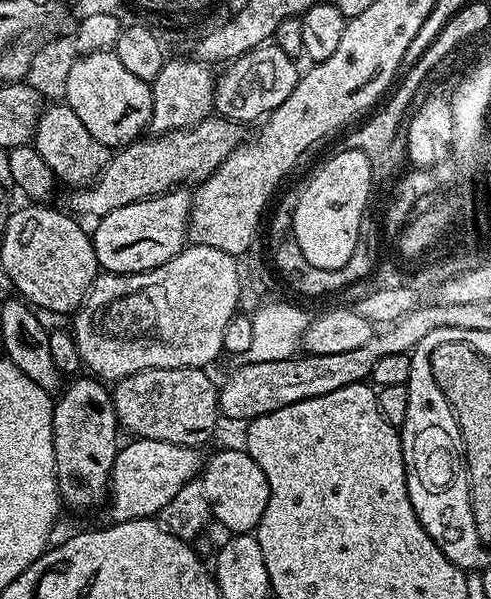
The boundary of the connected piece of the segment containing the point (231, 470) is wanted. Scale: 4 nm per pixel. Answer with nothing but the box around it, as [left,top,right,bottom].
[200,447,270,534]

